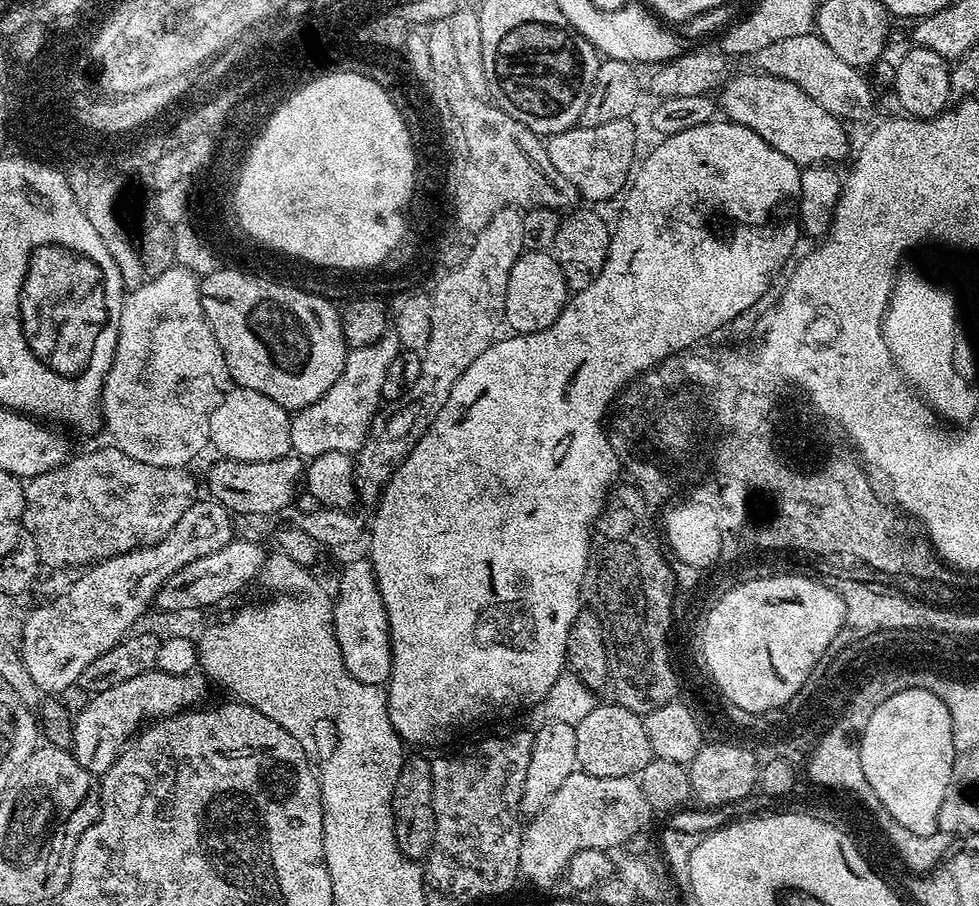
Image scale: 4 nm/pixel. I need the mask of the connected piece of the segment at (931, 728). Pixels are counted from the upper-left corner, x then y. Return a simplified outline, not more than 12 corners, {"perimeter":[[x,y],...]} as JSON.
{"perimeter":[[907,688],[870,714],[860,768],[932,838],[955,764],[946,703]]}

